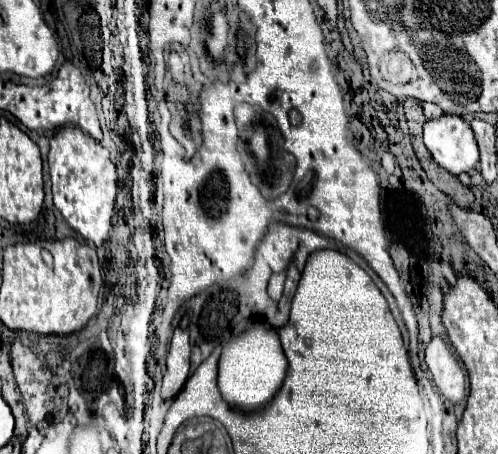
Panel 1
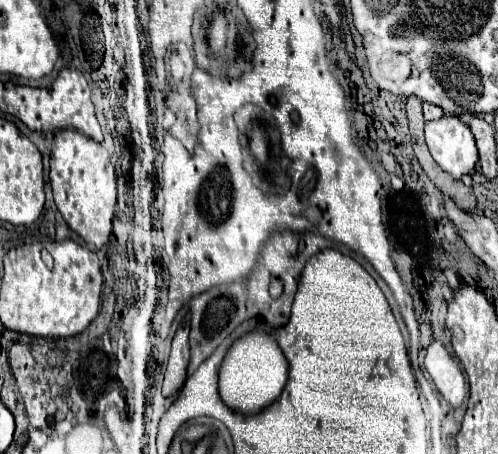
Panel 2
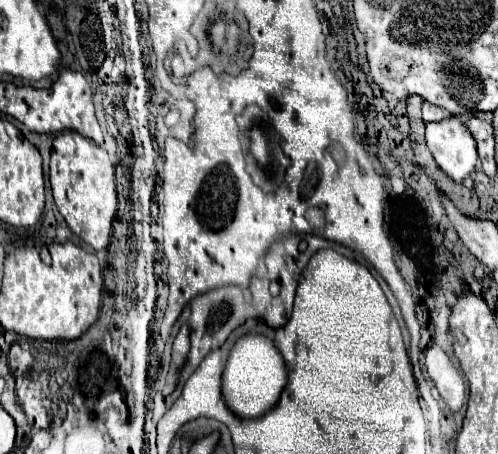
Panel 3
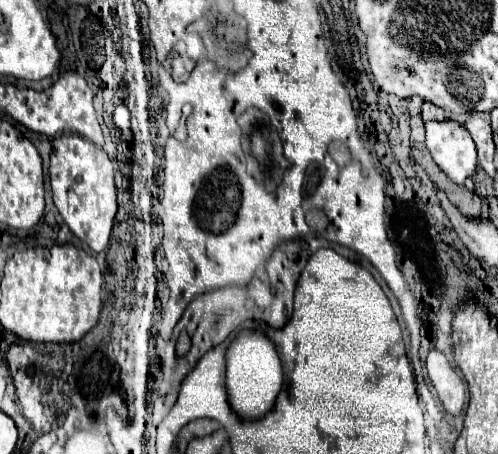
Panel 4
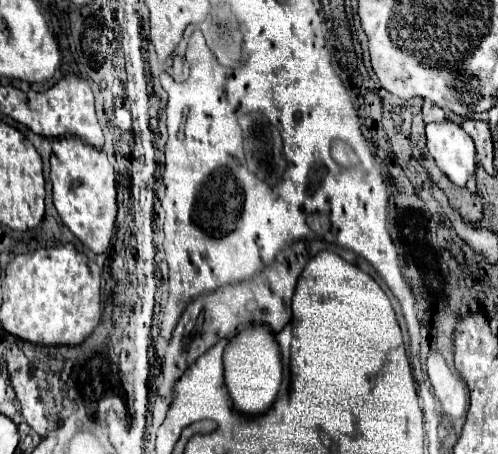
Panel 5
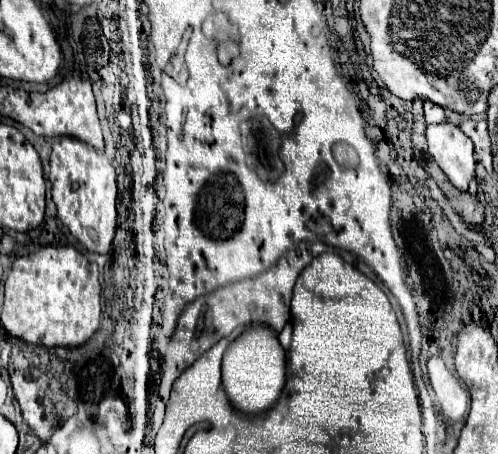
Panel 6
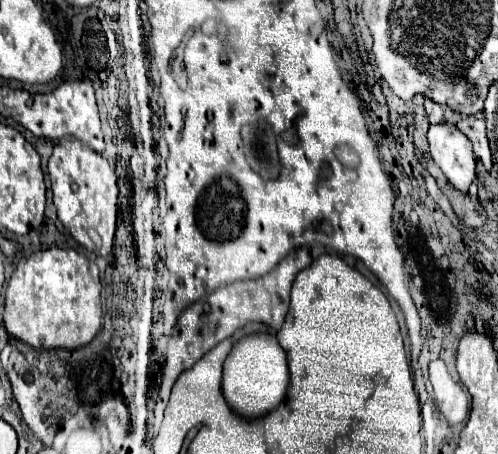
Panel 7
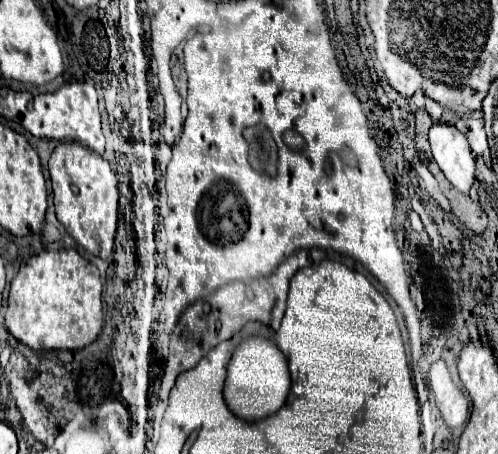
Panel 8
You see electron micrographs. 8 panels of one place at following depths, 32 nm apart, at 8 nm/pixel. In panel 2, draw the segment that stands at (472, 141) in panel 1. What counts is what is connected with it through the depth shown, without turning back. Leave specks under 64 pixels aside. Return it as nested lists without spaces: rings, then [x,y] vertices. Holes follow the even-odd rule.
[[[442,116],[440,120],[426,122],[424,138],[438,166],[456,180],[476,170],[476,140],[470,128],[458,116]]]

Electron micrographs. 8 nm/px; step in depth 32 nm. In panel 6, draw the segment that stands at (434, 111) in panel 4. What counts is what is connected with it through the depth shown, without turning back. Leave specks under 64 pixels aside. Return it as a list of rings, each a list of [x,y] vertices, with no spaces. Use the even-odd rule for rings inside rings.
[[[424,102],[424,120],[426,124],[434,124],[434,122],[444,122],[444,108],[432,104],[432,102]]]

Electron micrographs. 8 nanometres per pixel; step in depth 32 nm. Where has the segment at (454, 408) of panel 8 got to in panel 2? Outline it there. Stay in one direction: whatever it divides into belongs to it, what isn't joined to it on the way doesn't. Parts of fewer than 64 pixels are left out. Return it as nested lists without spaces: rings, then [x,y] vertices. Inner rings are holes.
[[[434,340],[426,348],[424,358],[426,370],[432,376],[438,392],[456,408],[466,398],[466,376],[456,360],[448,360],[448,350],[442,348],[442,342]]]

